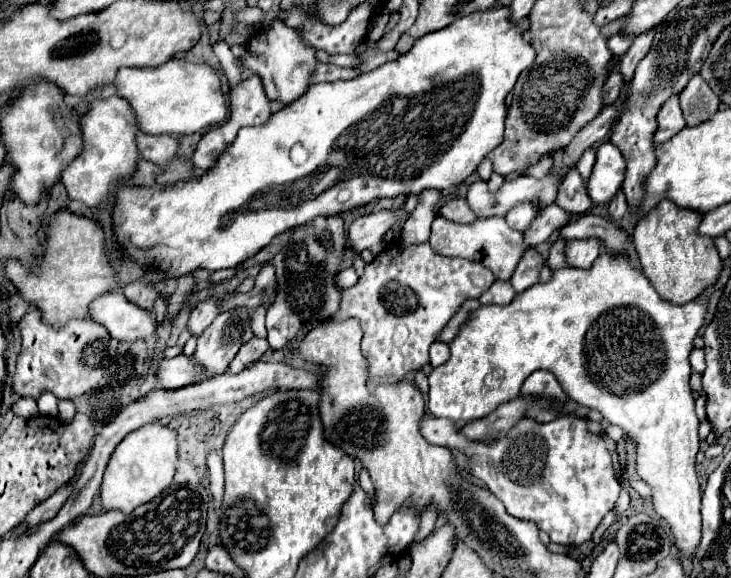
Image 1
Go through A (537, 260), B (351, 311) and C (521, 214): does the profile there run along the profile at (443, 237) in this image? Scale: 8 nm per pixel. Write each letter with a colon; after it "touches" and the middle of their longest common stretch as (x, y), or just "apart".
A: touches (516, 264)
B: touches (463, 257)
C: touches (510, 226)

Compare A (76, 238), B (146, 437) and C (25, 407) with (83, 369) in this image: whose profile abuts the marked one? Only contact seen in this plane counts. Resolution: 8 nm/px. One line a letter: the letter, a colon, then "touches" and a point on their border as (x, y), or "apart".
A: touches (53, 325)
B: apart
C: touches (27, 396)

